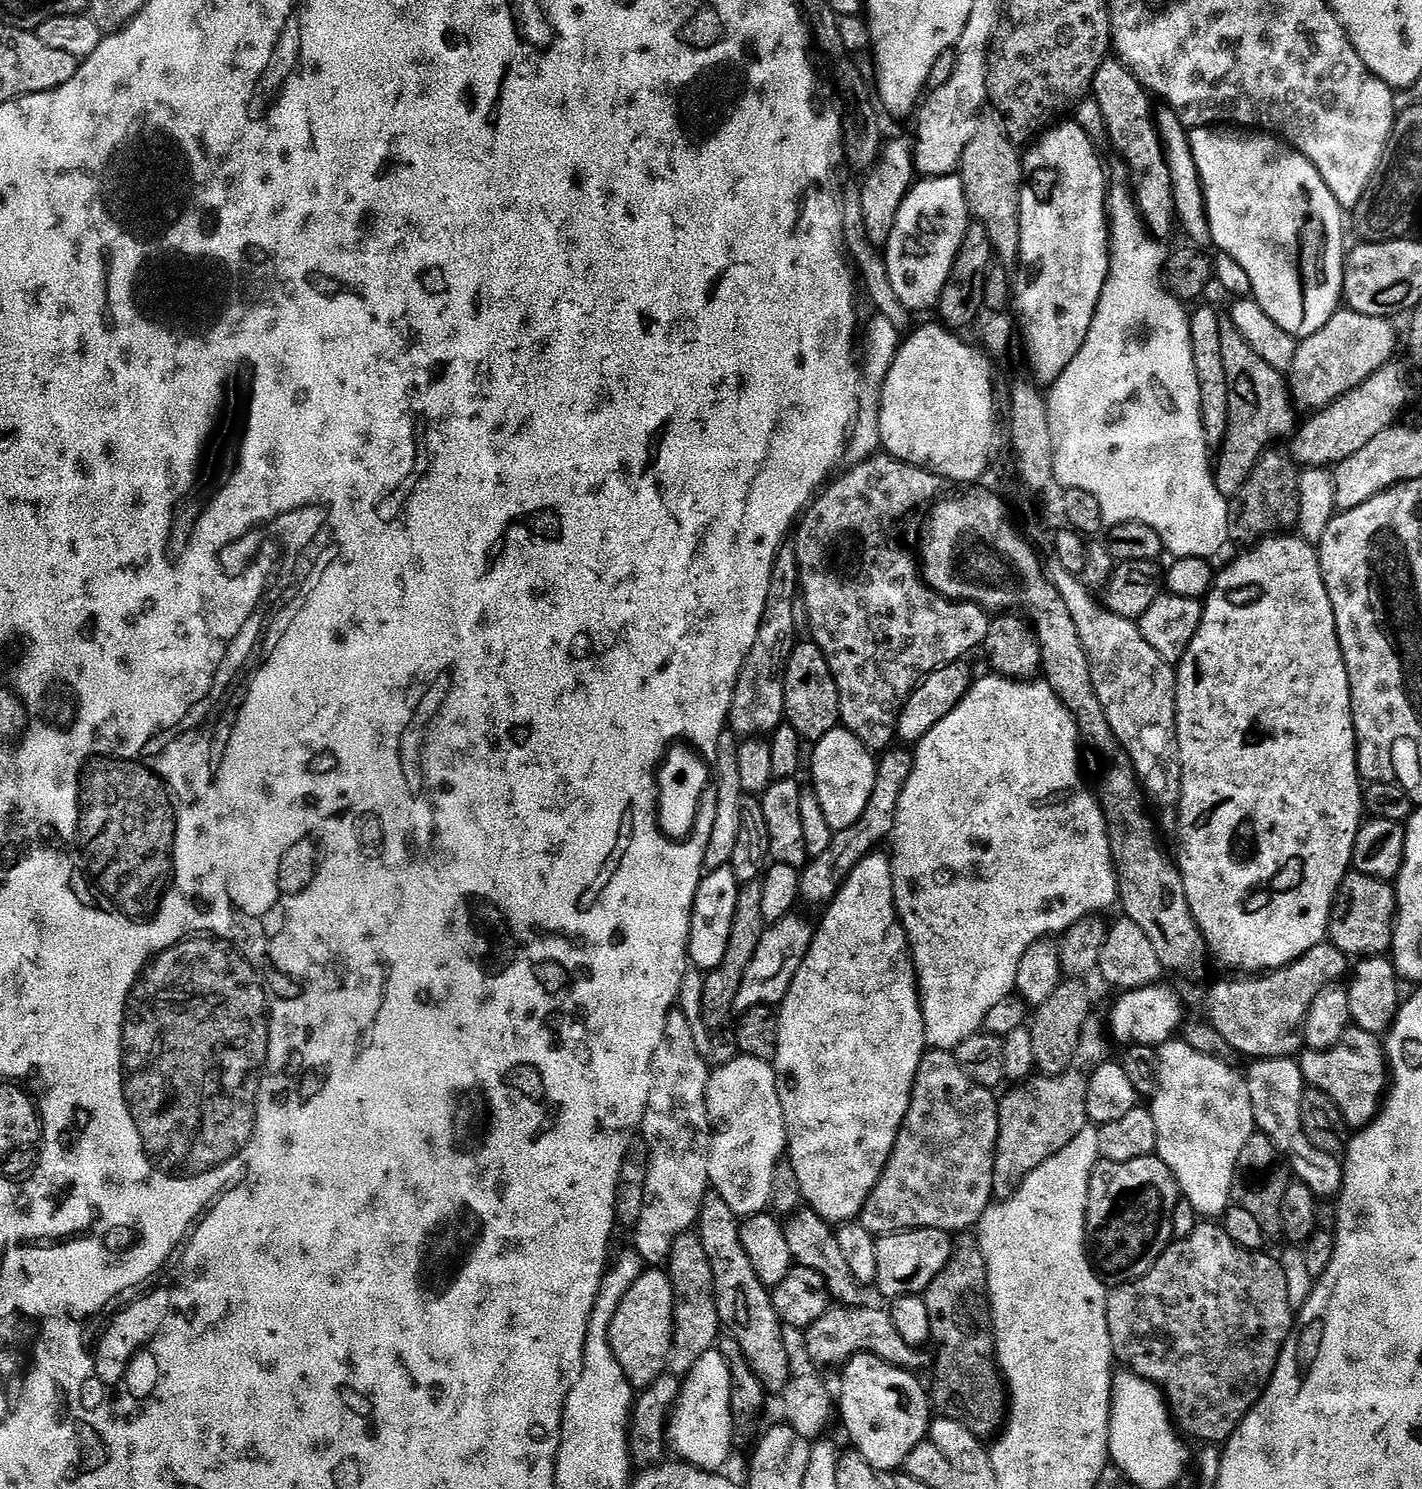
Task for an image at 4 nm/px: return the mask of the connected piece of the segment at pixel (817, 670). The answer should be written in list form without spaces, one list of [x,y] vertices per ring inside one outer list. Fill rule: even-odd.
[[[797,643],[788,656],[788,667],[784,670],[784,718],[787,727],[793,728],[804,742],[818,741],[840,724],[840,695],[836,689],[830,666],[820,647],[814,643]]]

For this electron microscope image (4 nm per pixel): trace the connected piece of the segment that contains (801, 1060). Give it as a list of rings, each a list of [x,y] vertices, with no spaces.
[[[873,854],[848,876],[840,886],[840,893],[827,905],[824,917],[815,929],[812,945],[794,978],[786,998],[778,1005],[776,1021],[777,1040],[774,1067],[776,1085],[780,1095],[780,1105],[784,1111],[784,1124],[788,1127],[788,1146],[786,1156],[792,1162],[794,1173],[798,1178],[800,1195],[803,1203],[819,1214],[823,1220],[833,1226],[844,1224],[847,1220],[855,1221],[868,1201],[868,1196],[876,1189],[876,1184],[884,1172],[886,1162],[894,1150],[894,1142],[900,1133],[902,1122],[908,1113],[912,1101],[912,1087],[920,1069],[920,1063],[926,1051],[924,1039],[924,1016],[920,1013],[920,994],[910,963],[910,952],[907,939],[898,927],[896,903],[892,893],[892,866],[887,855]]]

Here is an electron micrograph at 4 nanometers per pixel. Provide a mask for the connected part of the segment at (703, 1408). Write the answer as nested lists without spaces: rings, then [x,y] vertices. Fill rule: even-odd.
[[[719,1350],[702,1354],[698,1362],[683,1377],[680,1397],[674,1400],[670,1419],[666,1429],[666,1440],[677,1452],[679,1459],[693,1468],[702,1468],[706,1472],[716,1472],[728,1460],[732,1452],[734,1437],[731,1408],[732,1378],[729,1357],[724,1357]]]

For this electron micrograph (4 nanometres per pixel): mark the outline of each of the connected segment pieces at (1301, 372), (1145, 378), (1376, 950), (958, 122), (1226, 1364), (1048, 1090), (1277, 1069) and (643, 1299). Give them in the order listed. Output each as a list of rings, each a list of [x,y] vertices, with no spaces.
[[[1337,310],[1314,334],[1303,337],[1297,343],[1294,362],[1290,369],[1290,391],[1293,401],[1301,408],[1319,410],[1333,404],[1340,396],[1355,393],[1370,374],[1374,374],[1380,368],[1389,367],[1392,355],[1396,352],[1396,328],[1393,321],[1387,316],[1366,316],[1351,310]]]
[[[1114,184],[1111,187],[1111,190],[1108,193],[1108,199],[1106,201],[1106,211],[1110,217],[1110,259],[1108,262],[1108,277],[1104,283],[1104,289],[1102,290],[1102,298],[1098,298],[1098,306],[1096,307],[1096,313],[1094,318],[1090,322],[1090,330],[1086,334],[1086,342],[1082,346],[1082,350],[1078,350],[1078,354],[1074,354],[1074,358],[1070,363],[1063,365],[1062,371],[1057,375],[1055,384],[1051,385],[1050,391],[1052,393],[1047,393],[1046,401],[1048,407],[1048,422],[1049,422],[1049,432],[1050,438],[1053,440],[1053,474],[1055,483],[1060,483],[1059,486],[1061,489],[1067,490],[1073,488],[1079,492],[1085,492],[1090,494],[1094,498],[1094,502],[1098,502],[1098,506],[1102,510],[1102,518],[1104,519],[1105,525],[1115,526],[1119,524],[1128,524],[1128,523],[1144,523],[1146,526],[1150,526],[1154,532],[1157,532],[1161,536],[1161,542],[1163,547],[1171,554],[1173,557],[1179,558],[1185,556],[1186,558],[1202,558],[1203,560],[1208,560],[1216,556],[1224,548],[1224,543],[1229,543],[1230,533],[1228,531],[1228,510],[1230,507],[1229,501],[1223,496],[1222,493],[1216,489],[1215,482],[1213,480],[1213,473],[1210,471],[1210,466],[1208,468],[1208,451],[1210,451],[1210,445],[1206,434],[1204,433],[1204,423],[1200,417],[1200,383],[1198,382],[1198,374],[1194,370],[1194,350],[1190,346],[1190,312],[1189,309],[1178,299],[1178,297],[1172,295],[1168,291],[1168,286],[1166,283],[1166,265],[1168,262],[1169,253],[1164,252],[1164,248],[1151,236],[1153,233],[1149,231],[1146,227],[1145,221],[1142,219],[1142,214],[1139,210],[1139,205],[1135,201],[1135,197],[1131,187],[1127,184]]]
[[[1349,871],[1340,883],[1340,891],[1332,906],[1332,918],[1328,922],[1330,942],[1349,958],[1384,956],[1392,947],[1397,915],[1396,889],[1389,881]]]
[[[929,91],[926,100],[932,106],[932,112],[915,113],[915,171],[924,178],[953,175],[959,169],[963,148],[977,131],[976,119],[980,116],[980,108],[989,103],[988,96],[936,96]]]
[[[1200,1222],[1191,1229],[1188,1236],[1173,1239],[1168,1249],[1154,1262],[1154,1266],[1140,1280],[1132,1280],[1129,1284],[1113,1287],[1108,1294],[1108,1329],[1110,1330],[1110,1342],[1112,1354],[1117,1361],[1120,1360],[1127,1371],[1138,1374],[1144,1380],[1151,1380],[1159,1386],[1169,1405],[1170,1415],[1178,1425],[1179,1431],[1185,1437],[1193,1436],[1196,1440],[1205,1440],[1208,1444],[1223,1445],[1240,1428],[1241,1422],[1248,1417],[1250,1410],[1264,1397],[1268,1384],[1272,1381],[1272,1375],[1276,1364],[1280,1361],[1280,1355],[1288,1337],[1292,1335],[1294,1327],[1294,1311],[1288,1301],[1287,1276],[1279,1259],[1271,1260],[1260,1250],[1252,1251],[1237,1246],[1223,1227],[1216,1222]]]
[[[1069,1070],[1057,1076],[1036,1074],[1009,1088],[1012,1089],[998,1100],[998,1142],[992,1191],[997,1201],[1011,1198],[1020,1183],[1034,1174],[1046,1158],[1054,1158],[1058,1150],[1070,1146],[1070,1142],[1090,1124],[1086,1110],[1088,1076],[1085,1073]]]
[[[1285,1058],[1262,1060],[1251,1066],[1253,1068],[1246,1072],[1246,1079],[1257,1129],[1272,1139],[1273,1144],[1287,1157],[1291,1171],[1299,1183],[1305,1184],[1317,1198],[1335,1197],[1344,1184],[1344,1165],[1333,1153],[1323,1152],[1313,1146],[1302,1130],[1300,1103],[1306,1085],[1299,1063],[1295,1059]]]
[[[656,1266],[649,1267],[638,1278],[638,1282],[626,1290],[626,1298],[622,1298],[614,1314],[614,1322],[610,1322],[608,1344],[633,1389],[651,1389],[648,1387],[660,1375],[665,1375],[668,1356],[672,1352],[672,1335],[676,1329],[675,1305],[672,1280],[667,1271]]]

